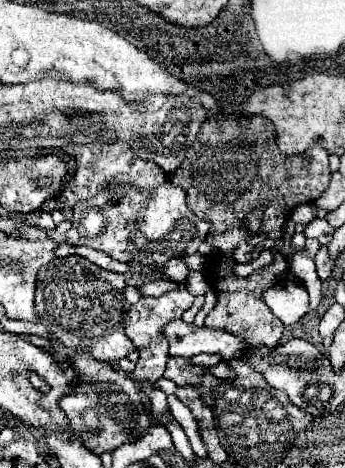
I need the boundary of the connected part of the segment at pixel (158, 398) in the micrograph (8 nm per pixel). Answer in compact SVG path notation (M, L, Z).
M141 383L141 391L143 391L143 395L149 399L151 411L153 411L155 415L159 415L159 413L163 413L163 411L167 409L167 397L165 397L163 391L159 391L159 389L155 387L155 383Z

